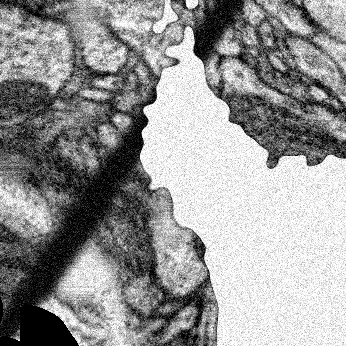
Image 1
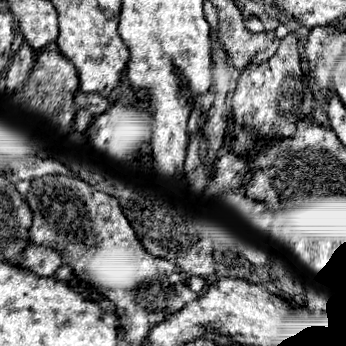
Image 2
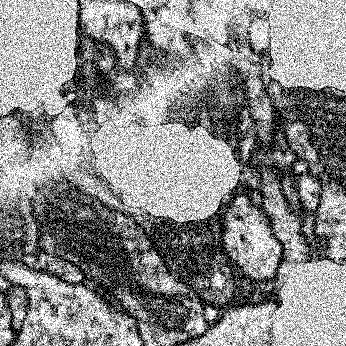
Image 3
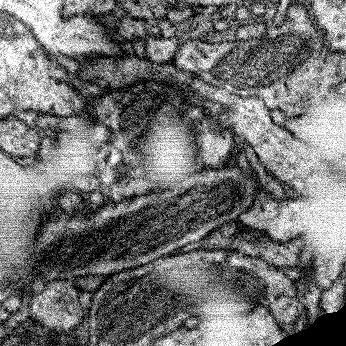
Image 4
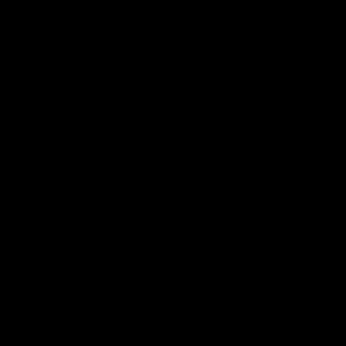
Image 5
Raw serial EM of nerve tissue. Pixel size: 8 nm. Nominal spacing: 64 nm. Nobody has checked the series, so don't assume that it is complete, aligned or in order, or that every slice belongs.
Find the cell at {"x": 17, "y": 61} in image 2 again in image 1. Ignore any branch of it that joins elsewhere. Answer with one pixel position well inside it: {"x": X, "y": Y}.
{"x": 108, "y": 82}

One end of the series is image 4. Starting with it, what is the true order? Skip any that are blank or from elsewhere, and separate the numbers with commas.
4, 1, 3, 2

